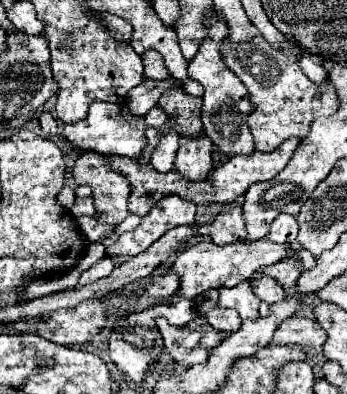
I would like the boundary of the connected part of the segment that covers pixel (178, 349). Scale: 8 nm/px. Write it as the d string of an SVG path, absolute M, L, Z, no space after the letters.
M157 319L157 325L161 329L163 341L165 341L165 351L179 361L185 367L193 367L195 363L205 363L209 353L201 349L199 343L199 333L183 331L183 327L169 327L165 319Z

